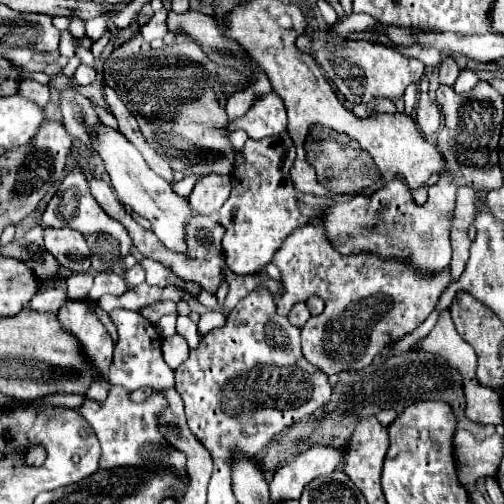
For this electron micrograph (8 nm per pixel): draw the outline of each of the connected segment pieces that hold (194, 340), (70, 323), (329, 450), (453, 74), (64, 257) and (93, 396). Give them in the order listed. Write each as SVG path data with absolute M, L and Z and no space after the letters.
M179 315L177 317L177 333L181 337L185 337L185 341L189 343L191 349L195 349L199 345L199 335L197 335L197 325L189 319L189 317L183 317Z
M85 299L81 301L67 301L57 313L61 325L71 331L83 345L85 357L89 363L105 371L111 365L113 353L113 339L107 333L105 325L97 319L91 305Z
M317 445L301 453L299 457L295 457L291 463L275 471L269 483L271 501L299 499L307 483L311 483L321 475L331 475L337 469L343 453L345 453L345 447Z
M449 55L443 59L443 63L439 65L439 81L445 83L445 85L453 85L455 79L459 75L459 67L455 63L455 59Z
M45 229L47 251L65 267L77 273L85 273L91 267L89 247L85 237L73 229Z
M95 381L91 387L89 387L89 391L87 391L87 397L91 399L91 401L103 401L103 399L107 399L107 393L109 393L109 389L111 389L111 383L109 381Z

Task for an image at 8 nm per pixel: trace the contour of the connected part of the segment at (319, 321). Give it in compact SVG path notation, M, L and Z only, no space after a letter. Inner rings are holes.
M309 223L283 243L279 253L273 257L273 263L281 271L281 281L285 287L285 295L277 300L277 313L287 316L297 301L307 301L311 295L323 297L325 311L317 317L311 317L305 327L301 329L301 343L303 343L303 355L309 363L319 367L323 373L333 375L349 369L363 369L367 367L373 357L383 351L391 341L401 339L403 335L411 333L415 327L419 327L427 315L437 305L441 291L451 283L451 271L449 267L443 269L443 273L435 273L435 277L419 277L415 273L415 267L409 259L399 261L397 257L379 257L375 253L351 253L341 255L335 245L325 235L325 229L321 223Z

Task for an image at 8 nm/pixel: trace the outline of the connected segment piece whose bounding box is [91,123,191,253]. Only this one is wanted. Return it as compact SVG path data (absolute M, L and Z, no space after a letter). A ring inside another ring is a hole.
M99 123L91 131L91 145L99 153L99 157L103 159L105 171L111 179L111 187L115 189L119 201L123 205L131 207L141 217L145 217L151 223L153 233L159 237L159 241L167 249L171 249L175 253L185 253L187 247L185 247L185 231L183 229L185 229L187 219L191 215L187 199L175 195L171 189L171 183L163 181L163 177L153 173L149 169L149 165L143 161L141 153L117 129Z

